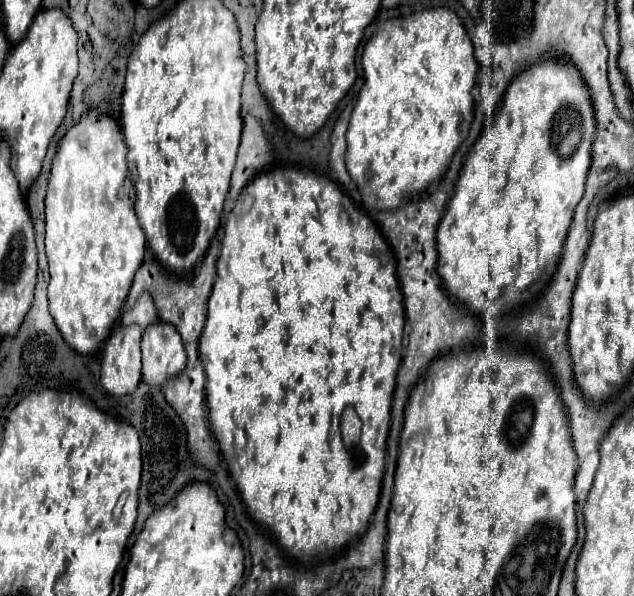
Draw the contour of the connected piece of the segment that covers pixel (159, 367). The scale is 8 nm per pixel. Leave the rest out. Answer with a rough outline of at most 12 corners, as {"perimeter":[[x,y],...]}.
{"perimeter":[[175,326],[143,332],[143,380],[159,386],[185,368]]}

